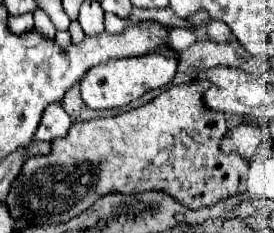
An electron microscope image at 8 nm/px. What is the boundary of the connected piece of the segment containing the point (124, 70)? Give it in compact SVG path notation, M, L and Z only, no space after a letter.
M152 52L144 56L130 56L130 58L110 58L88 70L80 80L82 100L88 108L122 108L132 100L140 98L148 90L162 88L170 84L174 74L178 72L178 56L166 52Z

